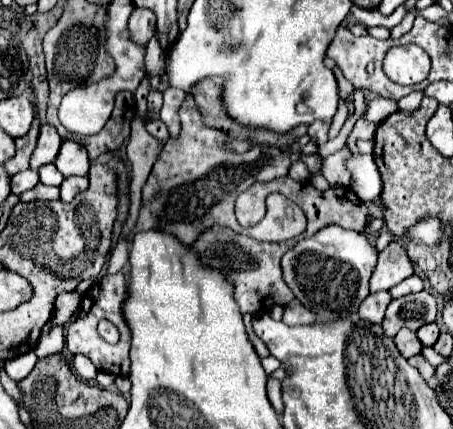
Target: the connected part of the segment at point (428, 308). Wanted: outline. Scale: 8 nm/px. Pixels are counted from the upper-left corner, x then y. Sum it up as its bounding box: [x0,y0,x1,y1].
[383,290,437,336]

